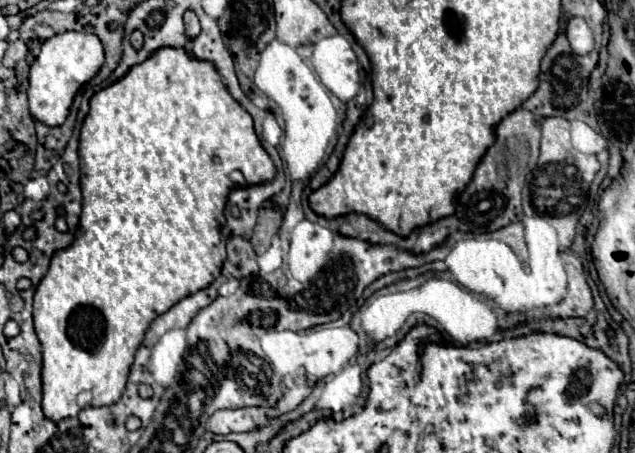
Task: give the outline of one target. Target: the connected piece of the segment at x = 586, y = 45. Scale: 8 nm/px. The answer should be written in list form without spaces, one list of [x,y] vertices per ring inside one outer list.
[[[570,18],[566,36],[576,54],[588,54],[594,48],[594,34],[584,18]]]

